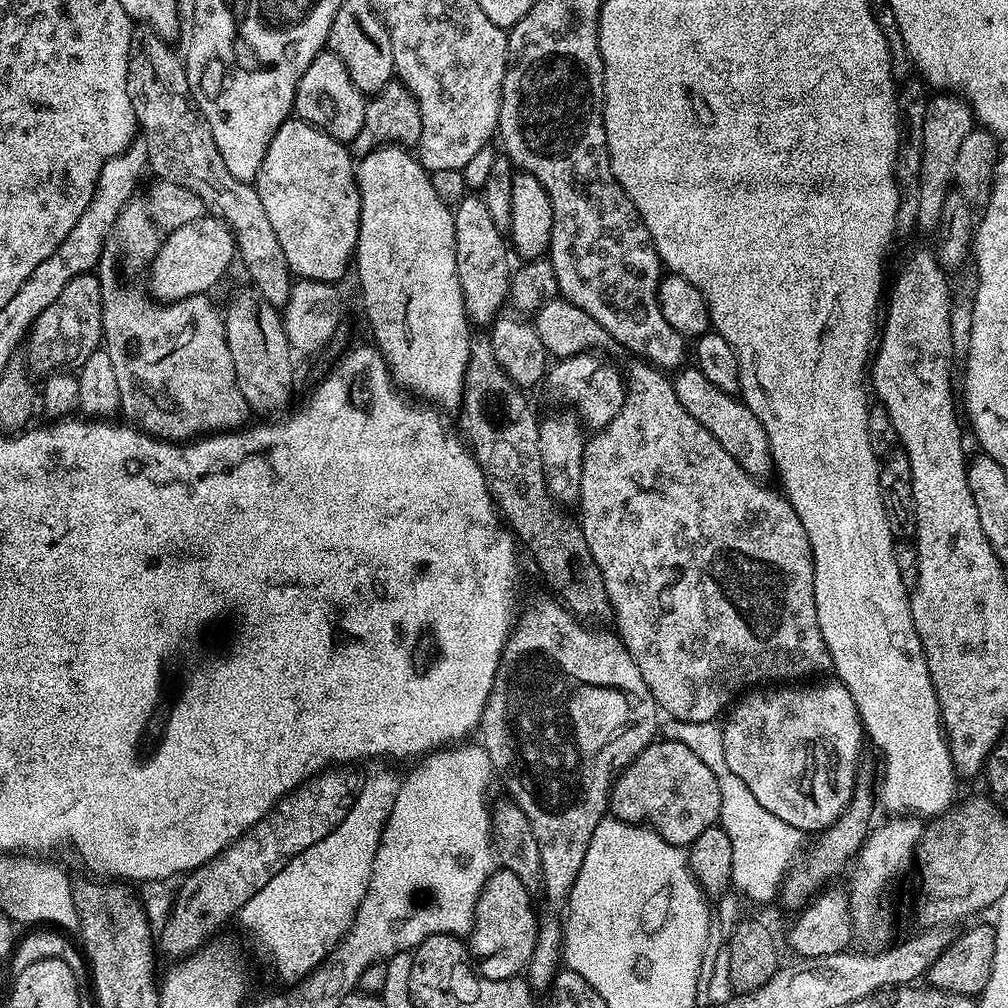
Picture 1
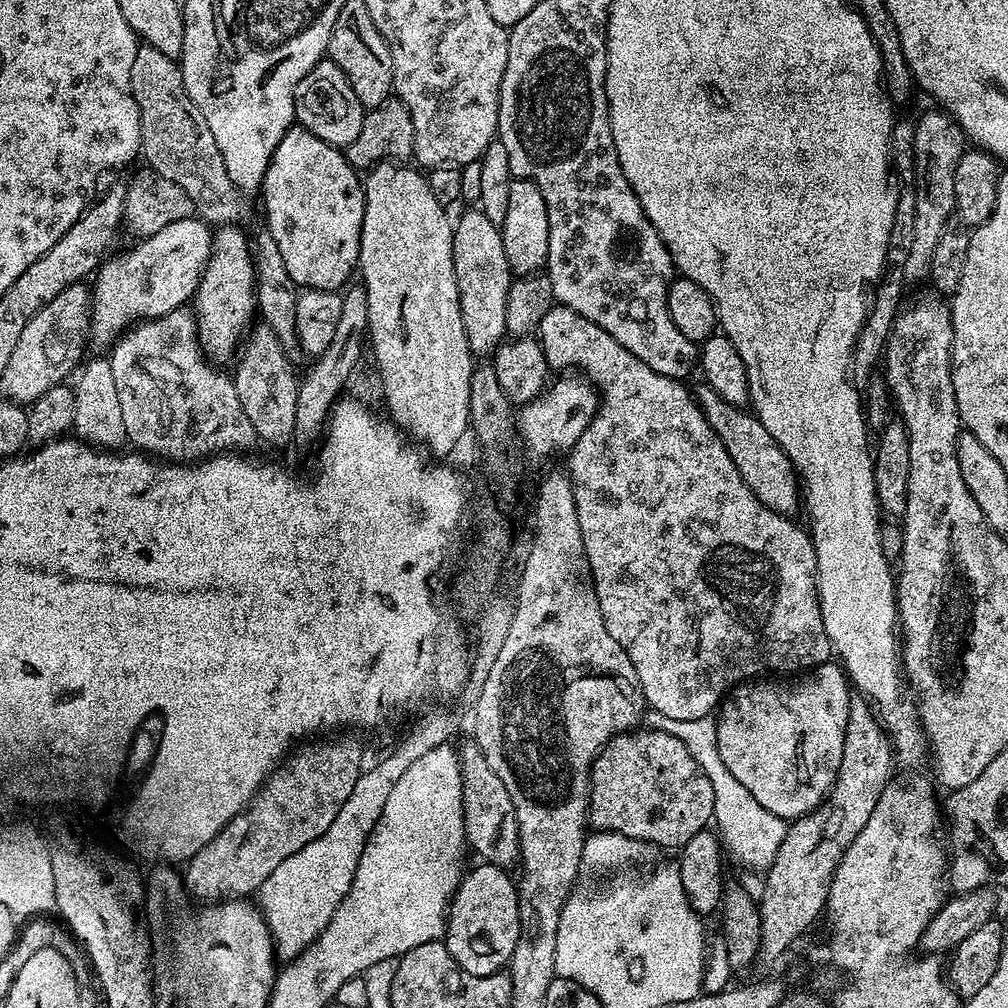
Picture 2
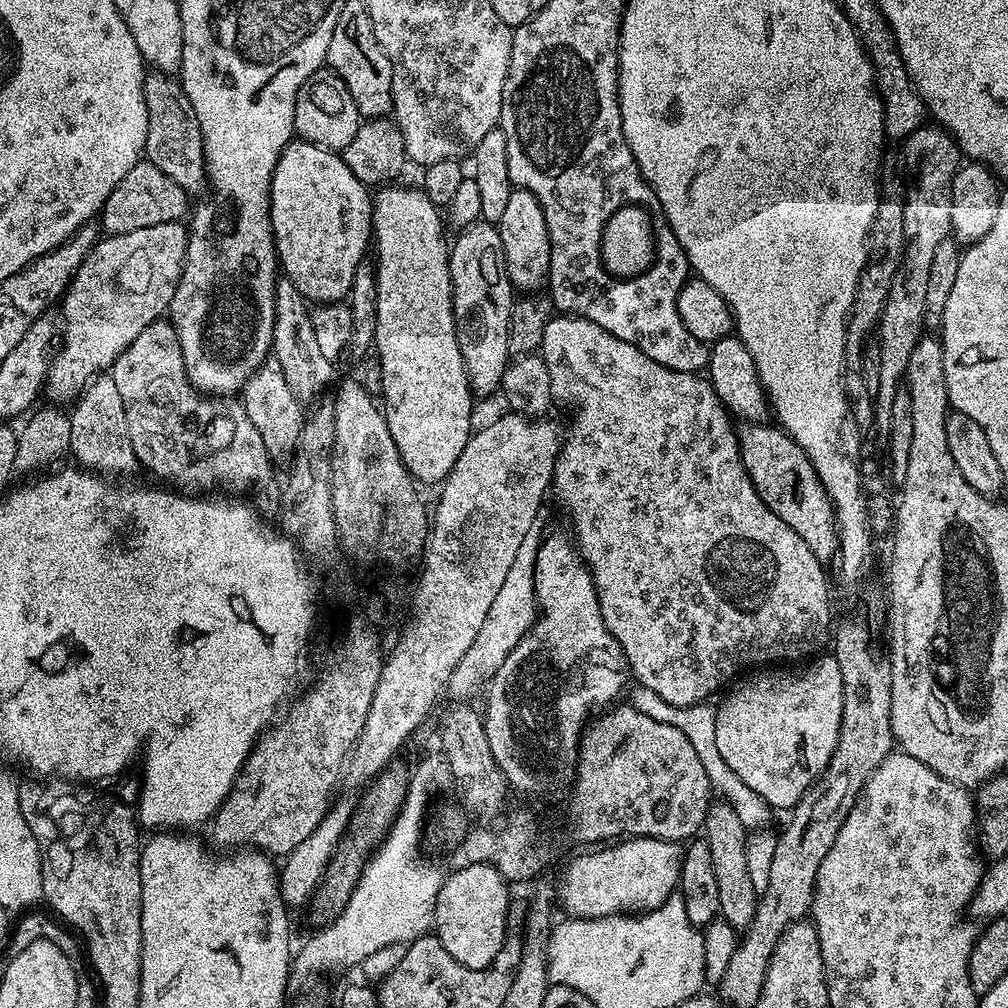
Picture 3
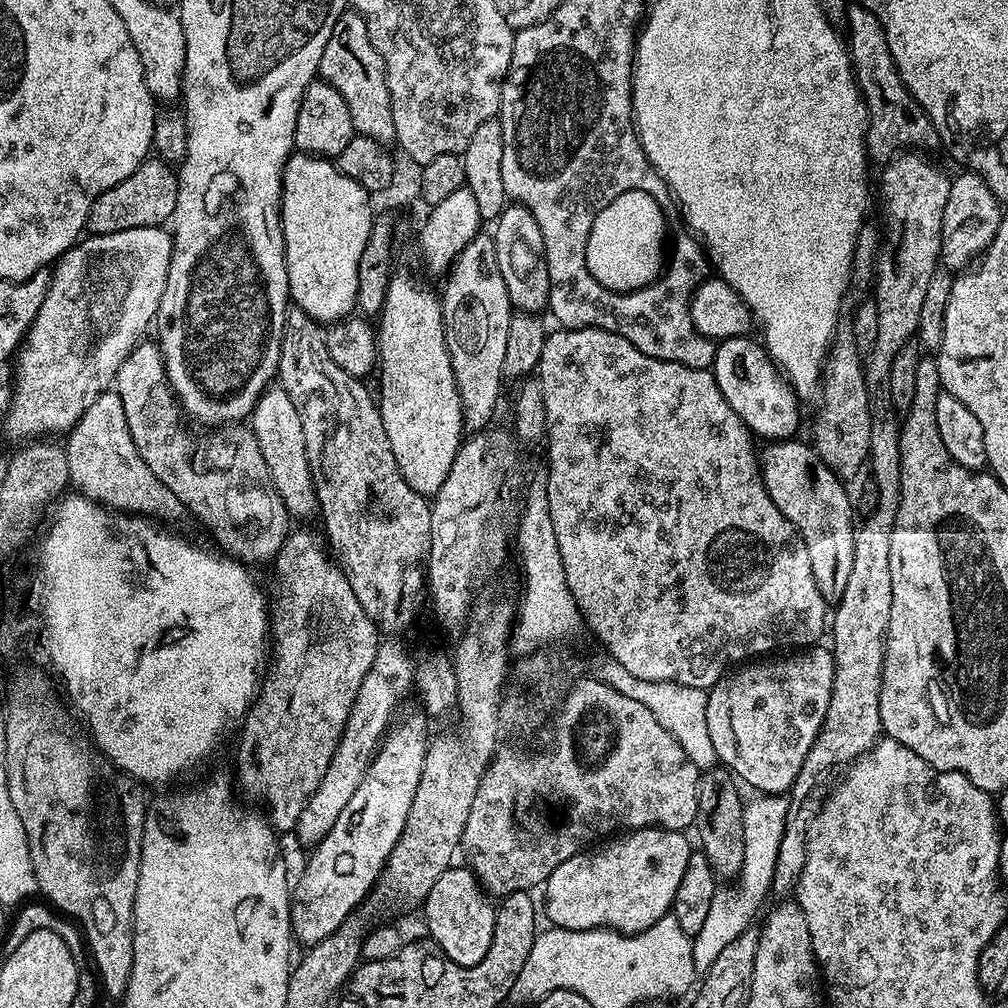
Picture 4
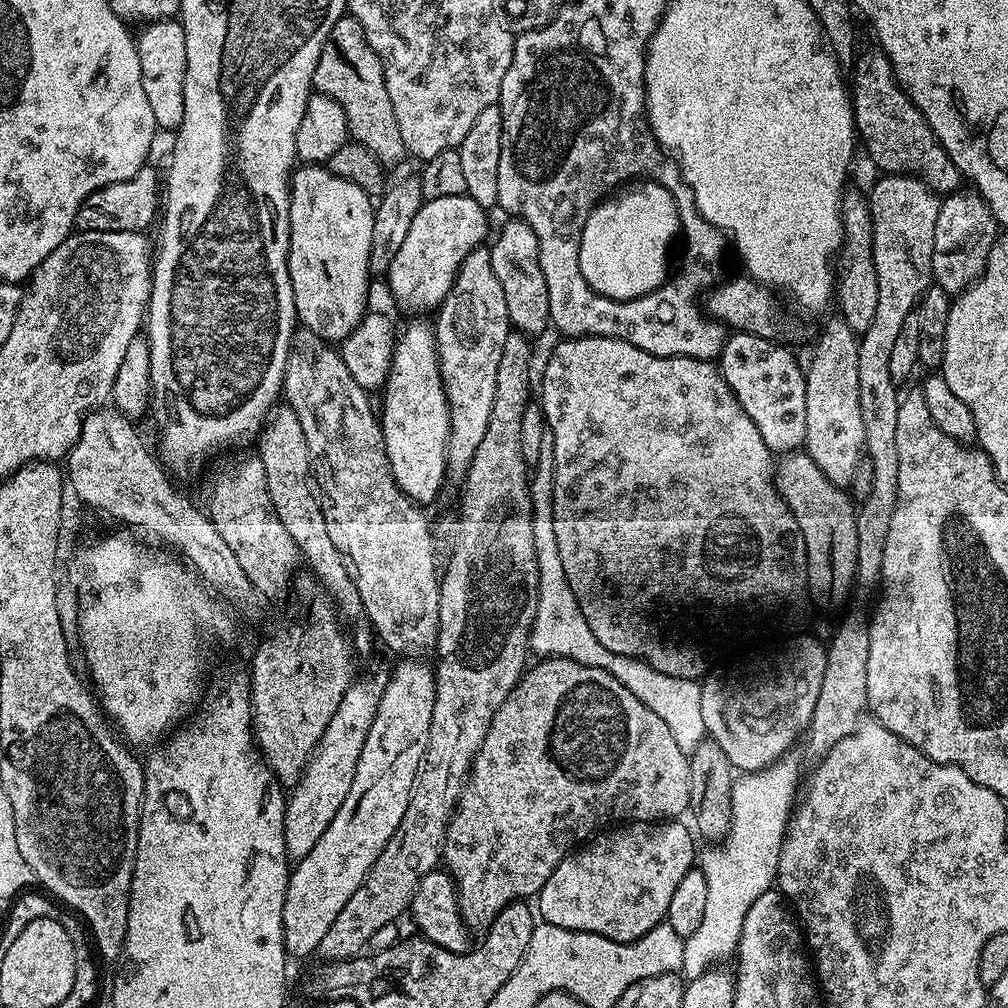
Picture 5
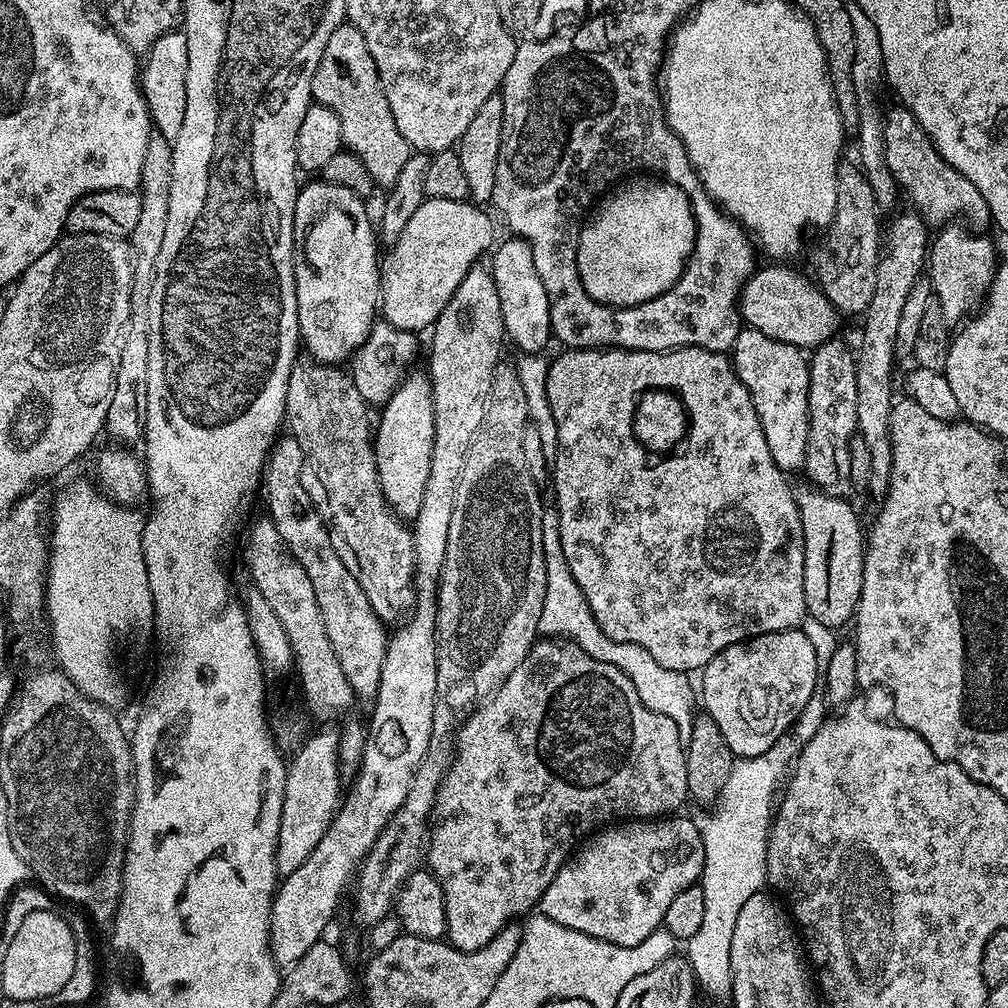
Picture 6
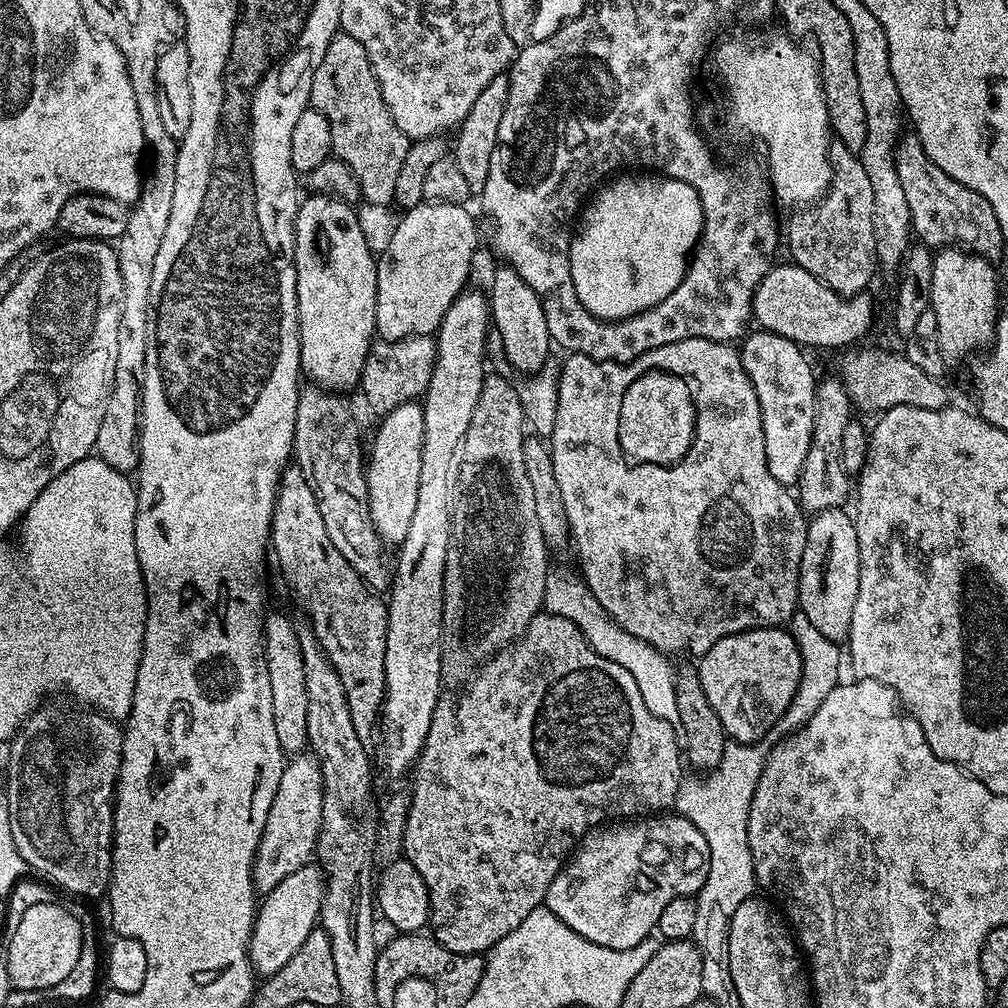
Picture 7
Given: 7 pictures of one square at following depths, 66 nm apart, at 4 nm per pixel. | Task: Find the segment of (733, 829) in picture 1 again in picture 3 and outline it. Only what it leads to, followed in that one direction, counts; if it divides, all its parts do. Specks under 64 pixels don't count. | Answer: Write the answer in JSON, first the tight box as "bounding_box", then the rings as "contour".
{"bounding_box":[630,686,770,830],"contour":[[[639,686],[633,688],[632,697],[630,697],[632,707],[646,714],[646,718],[654,718],[654,722],[678,726],[678,730],[682,730],[682,734],[690,738],[690,746],[694,746],[694,751],[698,753],[698,759],[702,761],[702,767],[706,770],[713,789],[728,801],[734,814],[738,814],[742,826],[749,830],[763,829],[765,827],[763,824],[767,822],[768,815],[770,815],[768,803],[758,794],[754,794],[754,790],[750,790],[750,786],[746,786],[746,782],[742,782],[742,778],[738,778],[738,774],[734,774],[730,766],[726,766],[722,753],[718,751],[716,708],[708,702],[691,704],[689,708],[679,708],[673,704],[667,704],[658,694],[654,694],[654,690]]]}

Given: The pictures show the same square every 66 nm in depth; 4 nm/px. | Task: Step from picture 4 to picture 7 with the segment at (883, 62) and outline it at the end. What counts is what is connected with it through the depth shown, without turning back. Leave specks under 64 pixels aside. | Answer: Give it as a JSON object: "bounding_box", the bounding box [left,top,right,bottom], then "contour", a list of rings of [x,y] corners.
{"bounding_box":[896,135,1006,262],"contour":[[[901,135],[900,144],[896,147],[896,169],[898,170],[898,182],[902,182],[902,190],[906,190],[906,202],[910,202],[912,230],[915,239],[921,245],[933,250],[959,246],[993,262],[999,261],[999,256],[1004,252],[1006,238],[1000,229],[1000,219],[994,214],[990,202],[986,202],[986,198],[982,198],[982,194],[954,182],[950,178],[950,174],[946,174],[938,166],[934,166],[934,162],[930,162],[922,142],[916,135]]]}

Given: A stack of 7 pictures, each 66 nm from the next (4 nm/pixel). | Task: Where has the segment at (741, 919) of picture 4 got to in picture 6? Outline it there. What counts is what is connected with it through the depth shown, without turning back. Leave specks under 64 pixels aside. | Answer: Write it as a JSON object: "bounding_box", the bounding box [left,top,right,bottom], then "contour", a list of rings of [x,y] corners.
{"bounding_box":[692,750,790,1002],"contour":[[[773,750],[764,756],[737,759],[726,778],[726,786],[722,786],[720,796],[709,811],[711,813],[697,819],[697,828],[703,838],[704,866],[698,883],[703,890],[705,917],[696,939],[698,958],[692,960],[692,969],[699,987],[724,1002],[729,1001],[732,994],[730,943],[738,913],[743,903],[761,891],[767,881],[768,829],[774,815],[778,785],[790,768],[790,760],[778,753]]]}

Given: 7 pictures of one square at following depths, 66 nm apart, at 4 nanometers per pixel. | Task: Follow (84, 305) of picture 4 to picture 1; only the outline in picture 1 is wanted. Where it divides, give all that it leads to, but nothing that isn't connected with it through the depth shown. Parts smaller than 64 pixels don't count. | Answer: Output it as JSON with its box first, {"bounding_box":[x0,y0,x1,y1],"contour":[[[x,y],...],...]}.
{"bounding_box":[150,214,238,302],"contour":[[[211,214],[201,220],[186,222],[186,226],[171,229],[163,237],[158,254],[150,265],[150,292],[157,301],[171,302],[203,296],[228,272],[228,267],[238,256],[236,237],[231,228]]]}

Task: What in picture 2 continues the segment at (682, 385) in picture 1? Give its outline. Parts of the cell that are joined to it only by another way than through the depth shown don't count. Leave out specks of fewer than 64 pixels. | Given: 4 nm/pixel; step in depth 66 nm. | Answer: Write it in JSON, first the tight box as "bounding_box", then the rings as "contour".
{"bounding_box":[694,386,802,514],"contour":[[[701,386],[700,389],[695,389],[694,395],[696,403],[704,411],[704,417],[726,446],[726,452],[730,454],[734,466],[738,466],[742,482],[750,486],[758,502],[762,502],[770,510],[785,514],[792,514],[795,508],[799,509],[802,504],[802,485],[797,477],[796,468],[782,450],[782,446],[778,446],[778,442],[770,436],[770,430],[762,426],[760,419],[751,411],[720,399],[713,388]]]}

